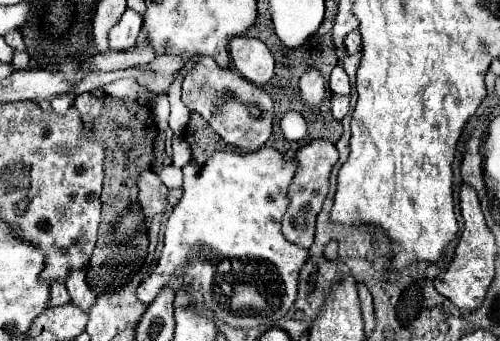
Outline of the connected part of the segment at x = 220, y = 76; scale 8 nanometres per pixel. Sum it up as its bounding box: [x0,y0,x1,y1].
[183,57,273,151]

